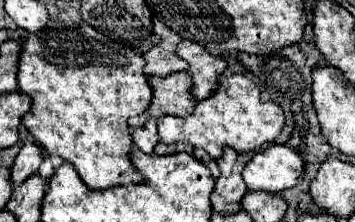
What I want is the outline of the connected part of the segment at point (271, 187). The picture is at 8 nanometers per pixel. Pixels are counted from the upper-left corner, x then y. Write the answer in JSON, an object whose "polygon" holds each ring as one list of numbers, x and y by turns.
{"polygon":[[270,145,258,151,244,169,244,181,250,191,282,193,298,185,304,171,300,153,290,145]]}

